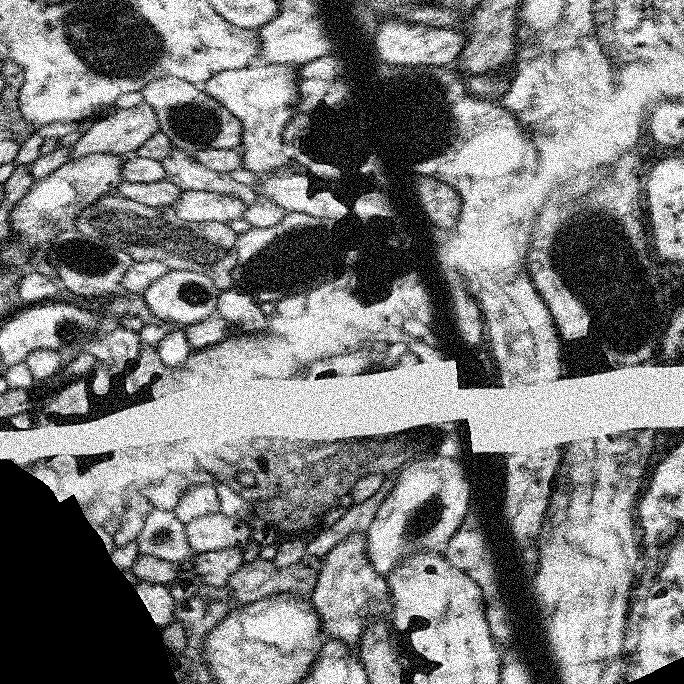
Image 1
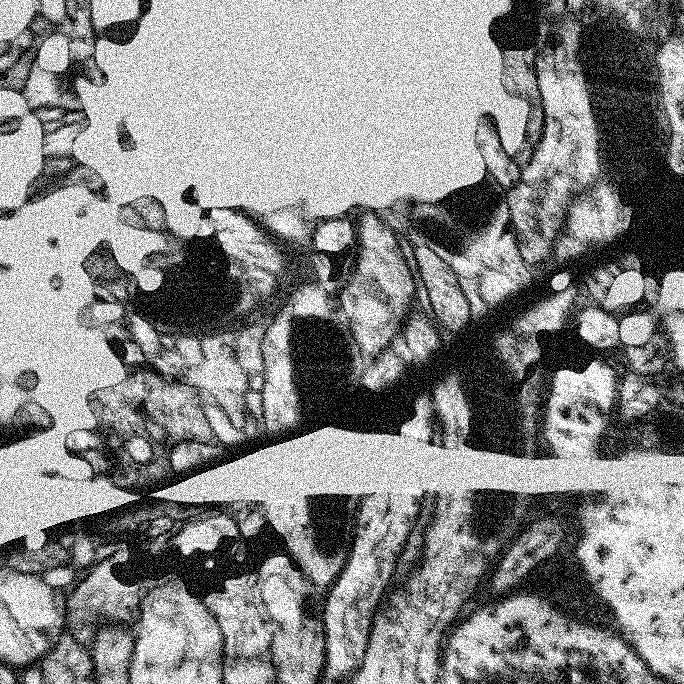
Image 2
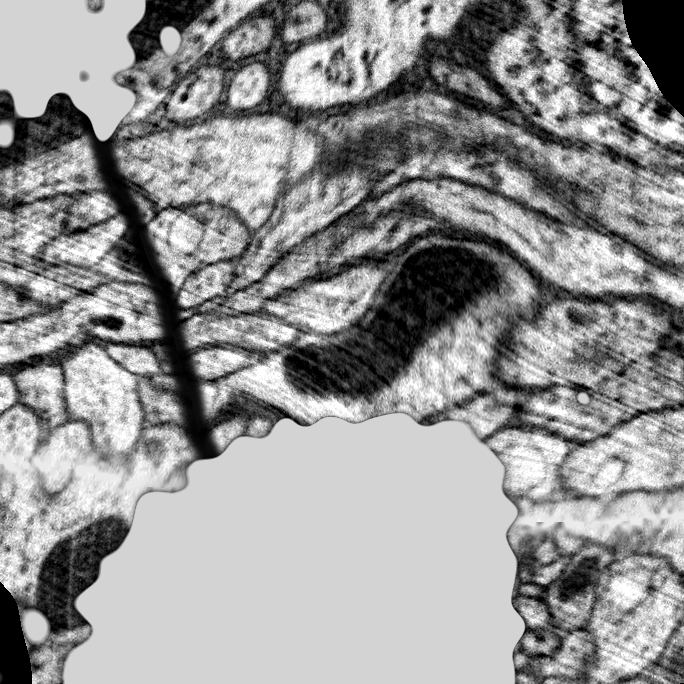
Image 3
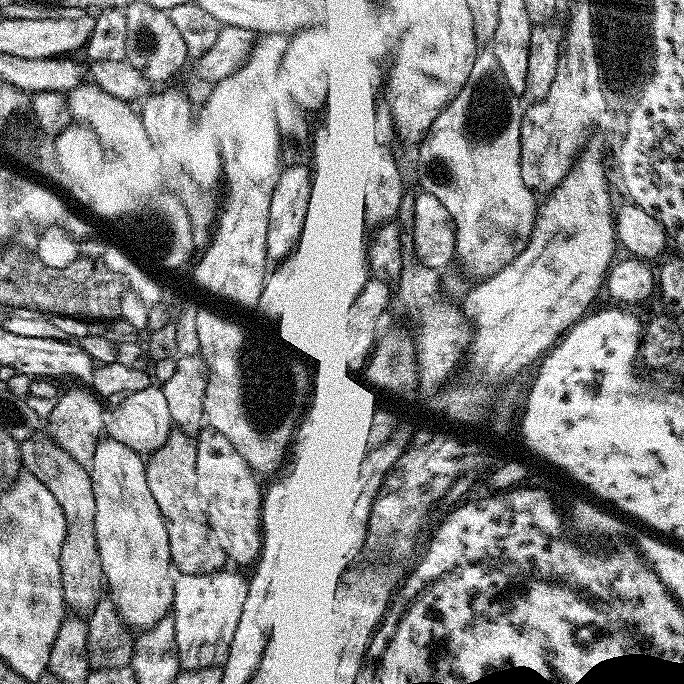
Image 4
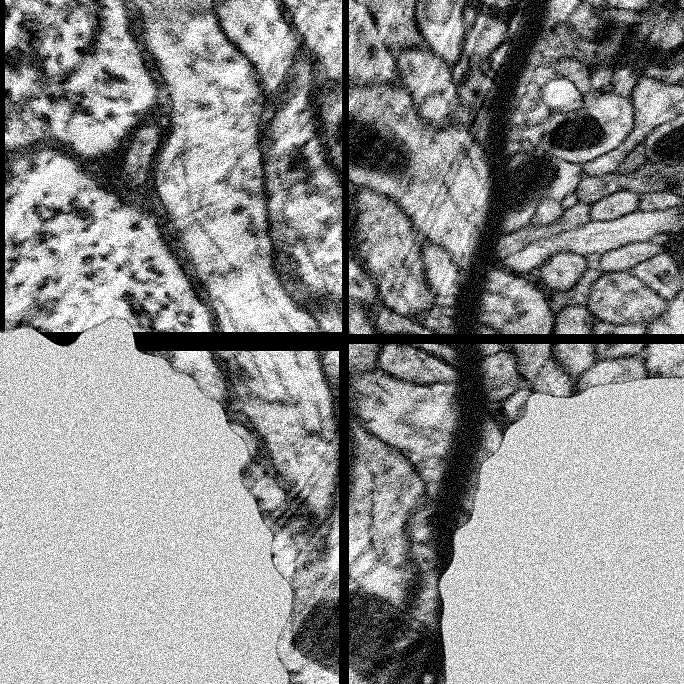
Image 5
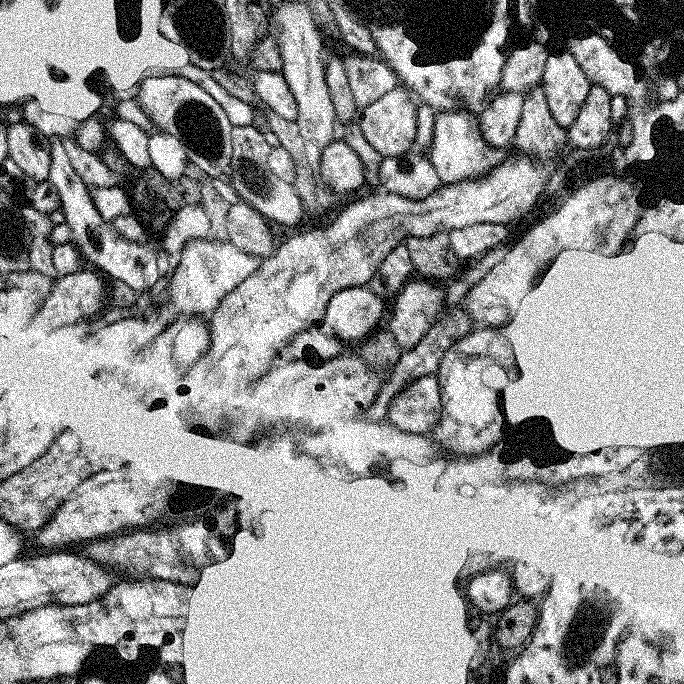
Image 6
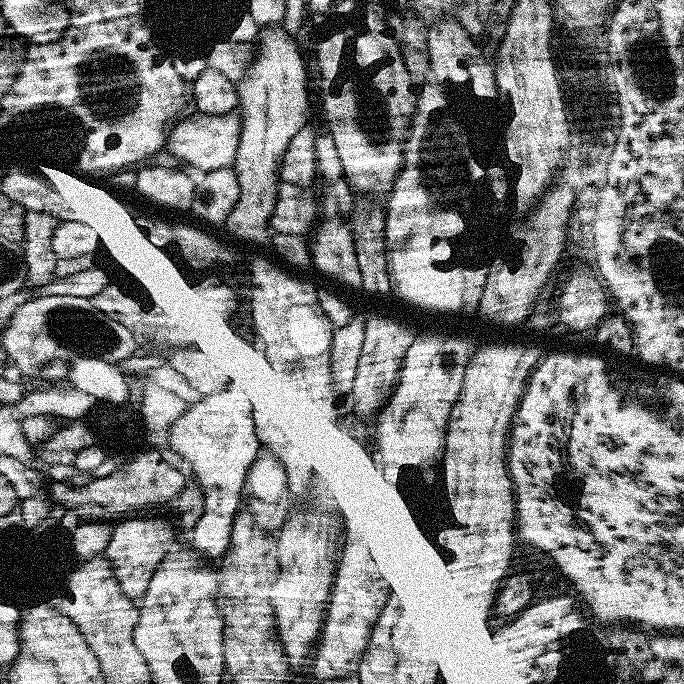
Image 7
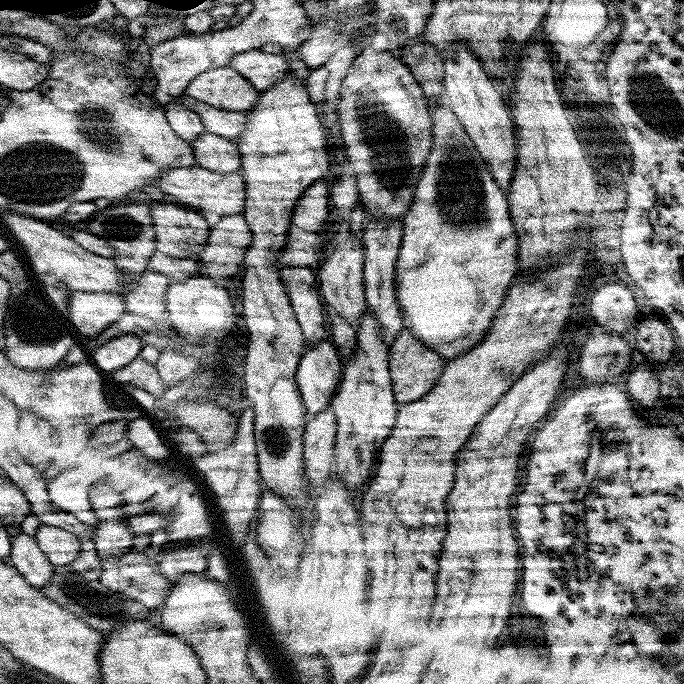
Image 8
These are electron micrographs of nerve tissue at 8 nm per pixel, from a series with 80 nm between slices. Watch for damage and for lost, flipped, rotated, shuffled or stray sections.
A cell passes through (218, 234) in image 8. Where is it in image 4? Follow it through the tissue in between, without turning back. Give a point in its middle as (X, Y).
(233, 46)

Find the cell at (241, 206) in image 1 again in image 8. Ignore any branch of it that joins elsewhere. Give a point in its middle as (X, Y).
(90, 313)

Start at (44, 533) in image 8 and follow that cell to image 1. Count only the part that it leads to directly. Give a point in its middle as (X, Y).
(213, 531)

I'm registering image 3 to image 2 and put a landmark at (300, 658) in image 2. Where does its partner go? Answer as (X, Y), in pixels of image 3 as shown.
(644, 324)

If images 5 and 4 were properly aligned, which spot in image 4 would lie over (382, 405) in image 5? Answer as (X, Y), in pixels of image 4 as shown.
(498, 218)

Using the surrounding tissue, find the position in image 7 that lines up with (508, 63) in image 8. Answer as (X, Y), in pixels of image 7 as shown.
(499, 21)

